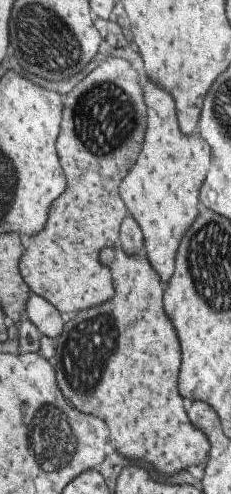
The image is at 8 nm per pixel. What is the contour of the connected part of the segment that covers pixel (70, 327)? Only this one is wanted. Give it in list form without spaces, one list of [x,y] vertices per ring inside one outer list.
[[[121,248],[99,250],[99,262],[109,269],[113,282],[113,298],[105,304],[91,306],[70,315],[56,336],[54,348],[56,360],[54,375],[61,394],[79,410],[105,420],[109,428],[111,446],[127,458],[145,460],[153,469],[165,476],[187,468],[189,464],[205,462],[209,441],[201,430],[189,424],[183,402],[177,394],[177,370],[179,370],[179,344],[161,308],[160,278],[147,262],[146,257],[127,256]]]

